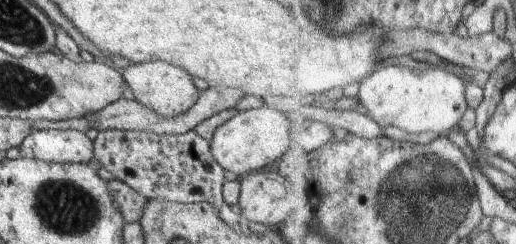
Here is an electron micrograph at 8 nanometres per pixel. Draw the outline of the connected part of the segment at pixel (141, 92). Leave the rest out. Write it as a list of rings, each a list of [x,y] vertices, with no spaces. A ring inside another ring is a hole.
[[[162,61],[143,62],[118,70],[130,87],[134,100],[154,110],[162,118],[174,118],[188,112],[199,99],[201,91],[194,85],[194,78],[184,68]]]

